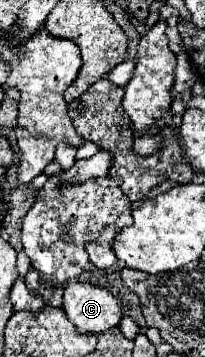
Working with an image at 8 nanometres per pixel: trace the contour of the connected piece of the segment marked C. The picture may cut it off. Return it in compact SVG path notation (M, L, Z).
M69 282L63 292L63 310L79 334L99 334L115 328L123 316L119 300L93 284Z

